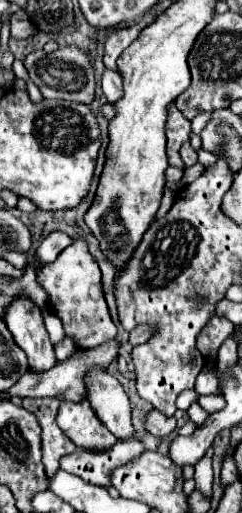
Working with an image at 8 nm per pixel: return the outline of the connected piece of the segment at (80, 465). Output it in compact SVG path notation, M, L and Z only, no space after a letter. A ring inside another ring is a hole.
M121 439L109 449L77 449L73 455L65 455L65 459L61 459L61 469L81 477L83 481L109 487L109 473L117 465L141 455L141 451L145 451L141 441Z

